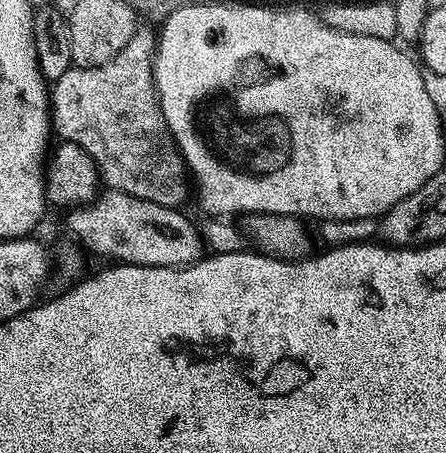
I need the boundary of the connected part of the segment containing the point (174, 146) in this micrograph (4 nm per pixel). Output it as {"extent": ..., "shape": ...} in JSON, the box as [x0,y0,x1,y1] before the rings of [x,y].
{"extent":[52,28,188,207],"shape":[[[135,28],[132,39],[128,39],[128,47],[124,47],[124,51],[120,51],[120,55],[116,55],[116,59],[112,59],[108,63],[104,63],[100,67],[88,67],[87,69],[76,69],[71,67],[68,71],[64,71],[64,75],[60,75],[60,79],[53,82],[52,85],[52,125],[56,130],[57,136],[62,141],[75,141],[80,147],[84,147],[84,151],[88,151],[88,155],[92,155],[95,164],[100,166],[101,176],[110,184],[113,190],[123,193],[130,193],[134,197],[140,199],[148,199],[152,203],[160,203],[161,205],[169,205],[171,207],[181,206],[182,200],[186,197],[186,181],[188,185],[188,170],[186,163],[182,158],[182,154],[178,150],[178,144],[174,141],[173,134],[166,126],[165,115],[162,113],[162,106],[159,104],[158,88],[155,85],[155,54],[158,48],[159,38],[150,29]]]}

